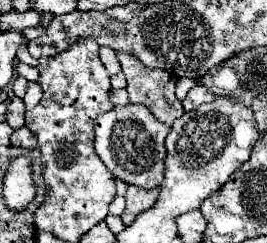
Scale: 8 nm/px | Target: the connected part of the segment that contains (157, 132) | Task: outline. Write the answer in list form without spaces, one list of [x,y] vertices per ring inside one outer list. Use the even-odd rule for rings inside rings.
[[[141,104],[115,106],[95,120],[95,154],[105,162],[113,176],[141,188],[157,188],[163,182],[165,170],[165,138],[171,126],[159,122]]]

